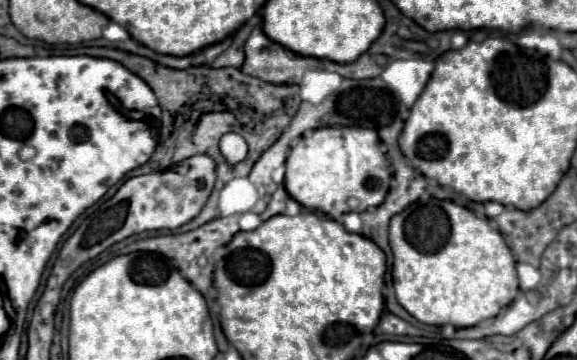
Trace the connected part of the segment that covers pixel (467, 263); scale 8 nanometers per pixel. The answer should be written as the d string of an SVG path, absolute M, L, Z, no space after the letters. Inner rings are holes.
M430 198L428 202L414 202L390 220L390 246L394 252L392 280L398 302L416 320L432 326L452 324L456 328L476 326L482 320L494 318L518 294L516 260L506 246L502 234L490 226L486 218L460 208L448 200Z

